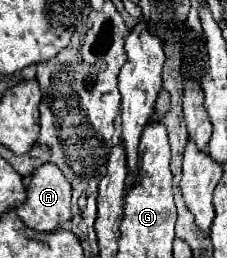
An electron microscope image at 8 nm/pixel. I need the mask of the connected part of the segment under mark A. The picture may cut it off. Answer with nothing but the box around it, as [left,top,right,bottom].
[16,164,72,232]

